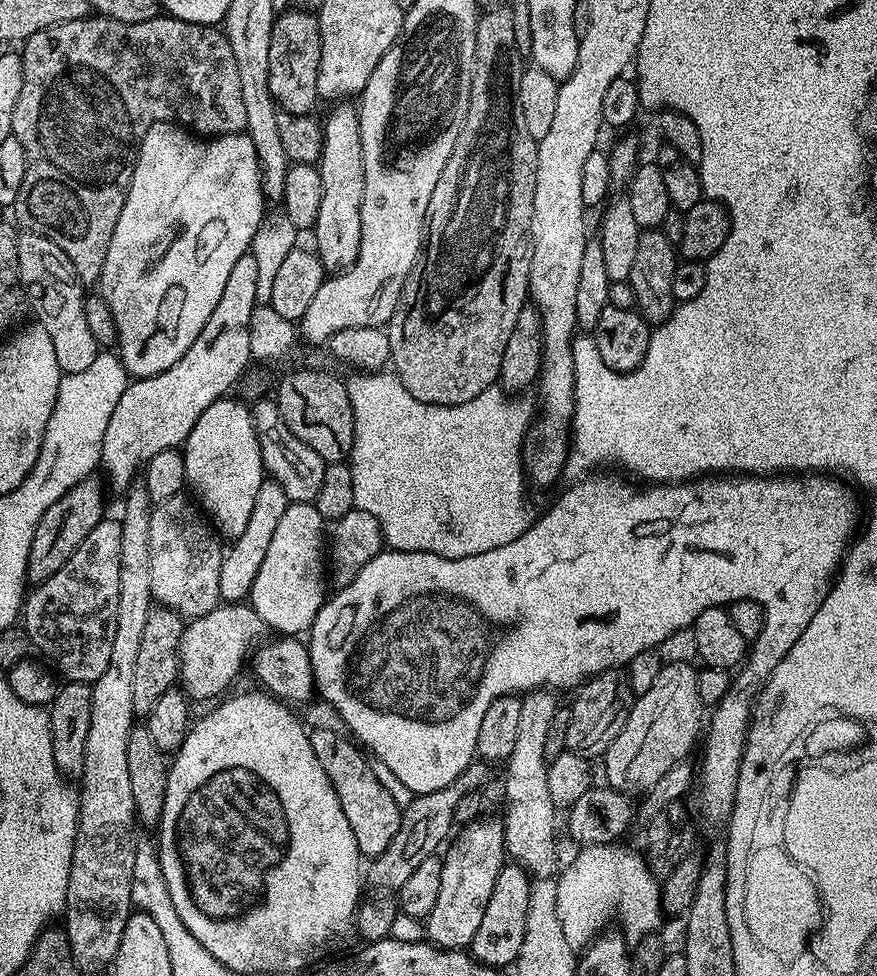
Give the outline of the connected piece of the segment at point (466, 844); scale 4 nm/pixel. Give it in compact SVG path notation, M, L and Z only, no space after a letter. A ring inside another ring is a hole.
M479 818L463 825L459 829L460 837L447 845L448 853L443 853L444 865L438 898L434 902L434 910L430 910L426 918L427 939L437 948L464 950L471 945L474 934L482 923L486 902L490 902L490 894L494 891L494 878L498 878L498 874L504 869L504 821L500 818L488 819Z

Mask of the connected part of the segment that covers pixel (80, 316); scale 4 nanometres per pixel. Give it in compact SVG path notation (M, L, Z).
M38 230L21 231L17 235L16 245L20 284L31 311L32 308L36 311L35 319L44 327L46 334L50 334L50 342L54 342L54 354L58 358L61 373L86 370L86 366L94 362L98 345L86 323L86 288L80 283L70 258L66 258L66 254L62 254L62 250L58 250L58 246L54 246L54 242L50 242L50 238Z

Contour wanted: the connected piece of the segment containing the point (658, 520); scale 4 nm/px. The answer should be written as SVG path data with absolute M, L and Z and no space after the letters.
M712 474L707 478L687 482L652 484L645 487L648 488L645 492L639 492L634 485L627 484L624 480L607 480L606 477L599 476L573 483L576 485L562 493L560 500L549 506L545 516L537 515L521 536L514 538L514 542L506 542L506 546L498 546L498 550L486 550L486 554L470 554L466 558L442 558L438 554L425 552L381 550L374 558L370 558L370 562L366 562L362 570L358 570L352 581L336 590L340 592L333 596L331 593L325 599L306 633L316 692L321 701L337 708L345 720L347 731L351 734L353 732L361 740L359 743L375 759L382 761L403 785L408 786L415 794L442 790L448 783L461 779L467 773L464 771L476 756L478 730L482 727L482 717L486 710L490 710L490 702L500 696L527 694L538 688L579 689L596 673L627 666L634 654L659 649L660 643L670 638L674 630L691 628L702 610L727 606L735 600L753 600L764 611L762 634L751 641L750 659L735 673L732 689L728 691L726 698L722 698L722 702L711 709L712 721L709 724L707 721L706 731L702 736L704 757L700 762L698 760L698 787L694 792L700 803L701 814L710 823L727 821L735 805L740 759L744 757L744 740L748 736L748 721L754 715L752 691L768 681L768 676L776 669L778 662L782 662L782 658L786 658L798 638L802 638L806 626L810 626L810 618L818 614L822 602L831 593L834 577L845 563L846 553L853 539L852 531L856 528L856 500L852 497L851 490L843 484L845 481L832 474Z

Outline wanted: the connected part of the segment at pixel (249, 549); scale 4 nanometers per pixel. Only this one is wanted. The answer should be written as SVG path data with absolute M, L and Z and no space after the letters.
M265 478L262 486L258 486L258 494L254 498L254 511L246 522L246 530L238 539L227 545L222 558L222 570L218 570L218 590L221 601L244 602L252 595L254 578L258 578L258 570L262 567L262 558L266 558L266 550L272 548L274 542L274 529L287 516L290 501L286 490L278 486L278 482L271 478Z

